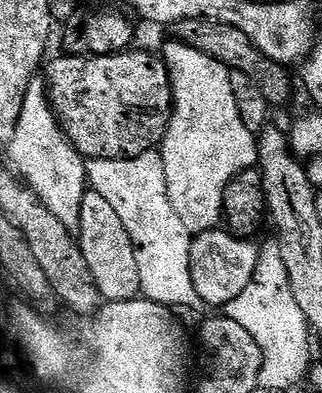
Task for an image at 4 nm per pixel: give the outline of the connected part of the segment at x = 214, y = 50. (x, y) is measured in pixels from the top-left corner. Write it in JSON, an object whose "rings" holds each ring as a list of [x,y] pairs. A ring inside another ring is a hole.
{"rings":[[[182,19],[174,22],[170,27],[170,33],[175,40],[210,55],[229,71],[237,69],[242,71],[242,75],[250,75],[250,79],[254,79],[254,83],[258,83],[258,91],[262,91],[262,95],[266,95],[269,106],[276,107],[291,95],[292,77],[288,74],[291,72],[285,66],[274,63],[274,59],[262,55],[262,51],[258,51],[258,47],[254,47],[254,43],[250,43],[250,35],[246,35],[246,31],[238,31],[238,27],[230,27],[226,23],[217,21]]]}

